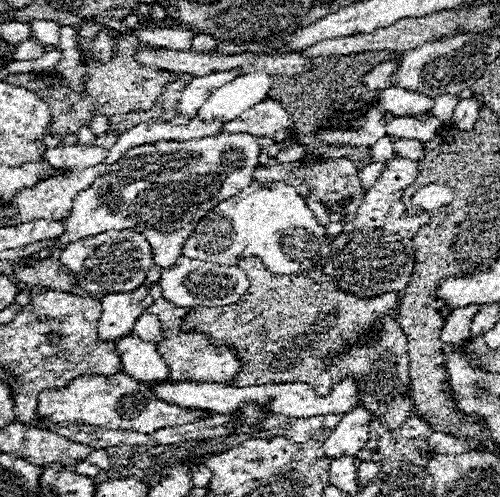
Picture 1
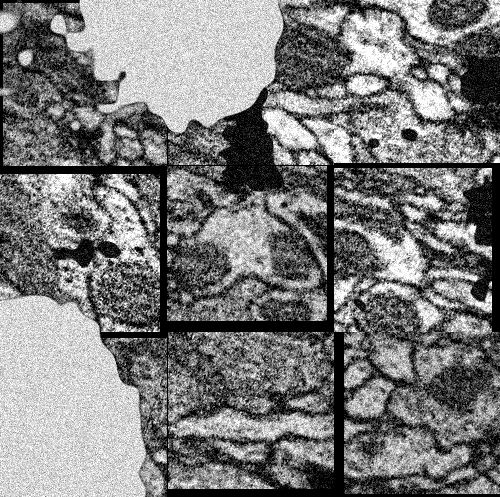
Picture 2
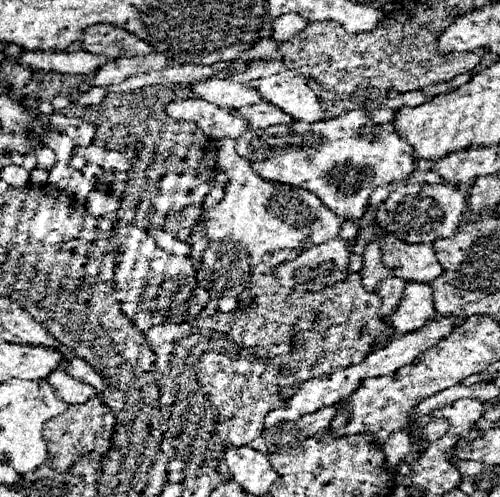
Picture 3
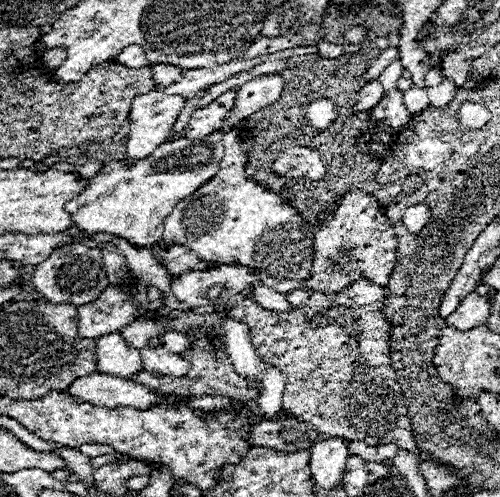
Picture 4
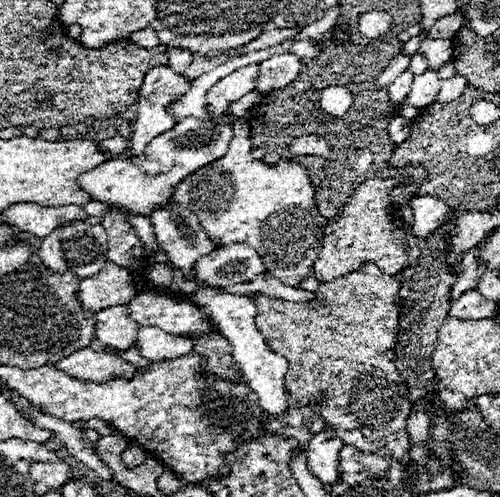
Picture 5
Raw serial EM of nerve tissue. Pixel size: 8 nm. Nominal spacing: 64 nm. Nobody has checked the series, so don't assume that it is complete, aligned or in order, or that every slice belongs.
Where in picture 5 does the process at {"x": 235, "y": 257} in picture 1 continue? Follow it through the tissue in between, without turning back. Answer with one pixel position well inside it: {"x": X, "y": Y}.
{"x": 237, "y": 199}

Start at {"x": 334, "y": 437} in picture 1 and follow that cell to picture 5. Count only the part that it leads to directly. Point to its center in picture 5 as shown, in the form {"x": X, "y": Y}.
{"x": 321, "y": 452}

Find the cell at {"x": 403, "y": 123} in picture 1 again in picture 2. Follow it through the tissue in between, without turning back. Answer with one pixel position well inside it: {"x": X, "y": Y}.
{"x": 128, "y": 149}

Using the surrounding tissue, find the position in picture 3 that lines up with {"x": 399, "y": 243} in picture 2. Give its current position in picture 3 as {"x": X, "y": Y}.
{"x": 392, "y": 148}

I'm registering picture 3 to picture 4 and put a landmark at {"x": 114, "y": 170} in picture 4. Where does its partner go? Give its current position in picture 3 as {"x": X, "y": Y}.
{"x": 348, "y": 127}

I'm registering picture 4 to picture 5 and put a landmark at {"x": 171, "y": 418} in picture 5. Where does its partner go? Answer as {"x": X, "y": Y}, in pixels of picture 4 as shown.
{"x": 175, "y": 438}

